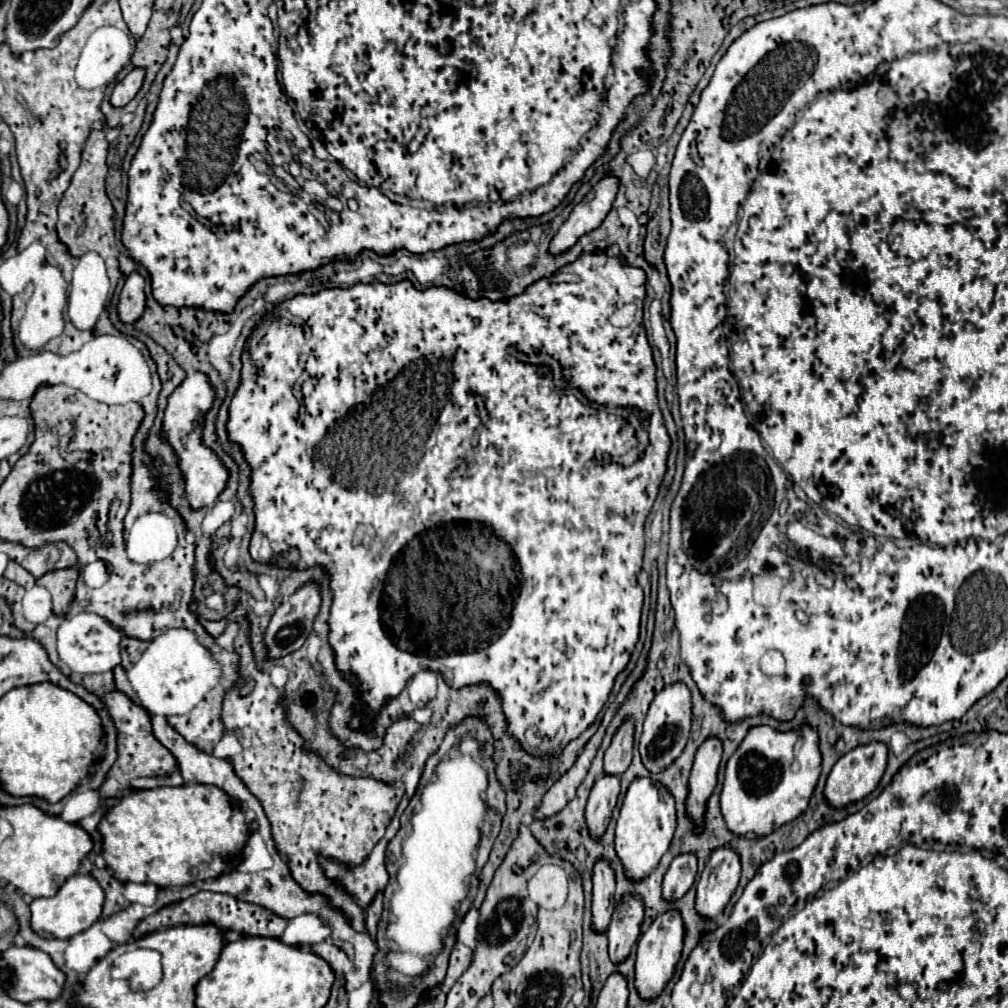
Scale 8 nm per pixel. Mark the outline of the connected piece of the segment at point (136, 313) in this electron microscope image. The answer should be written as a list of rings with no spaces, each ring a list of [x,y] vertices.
[[[132,272],[126,278],[126,284],[120,294],[120,304],[118,304],[118,312],[120,312],[122,322],[134,324],[140,318],[140,314],[144,314],[144,304],[146,304],[144,278],[138,272]]]

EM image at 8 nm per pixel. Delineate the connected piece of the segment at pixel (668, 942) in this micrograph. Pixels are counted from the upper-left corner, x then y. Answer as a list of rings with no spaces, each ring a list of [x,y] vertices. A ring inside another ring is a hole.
[[[672,908],[664,914],[658,914],[650,928],[640,936],[638,940],[638,956],[636,956],[636,990],[642,998],[652,1000],[656,998],[666,982],[672,978],[674,966],[680,960],[682,952],[682,938],[684,938],[684,922],[680,916],[680,910]]]

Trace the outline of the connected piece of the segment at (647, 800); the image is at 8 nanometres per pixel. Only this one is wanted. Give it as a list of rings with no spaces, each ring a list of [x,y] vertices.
[[[636,778],[624,796],[616,824],[616,852],[626,868],[626,876],[632,880],[646,878],[658,866],[662,854],[668,850],[674,830],[676,806],[670,790],[652,778]]]

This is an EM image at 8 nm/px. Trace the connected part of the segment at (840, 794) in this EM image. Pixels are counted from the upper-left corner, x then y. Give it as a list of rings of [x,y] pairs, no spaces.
[[[870,742],[864,746],[856,746],[854,750],[846,752],[832,768],[828,780],[826,780],[826,798],[832,802],[832,806],[846,806],[848,802],[856,802],[866,798],[882,780],[882,774],[886,770],[888,762],[888,746],[884,742]]]

